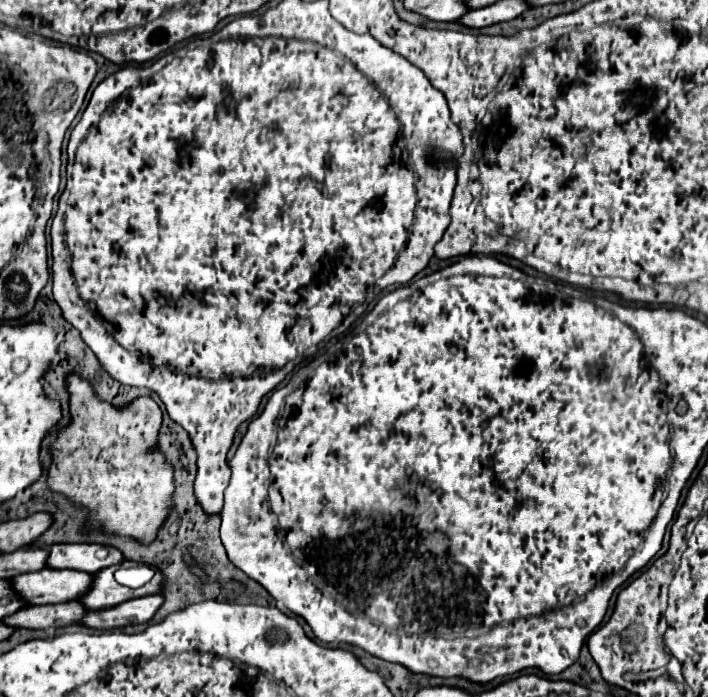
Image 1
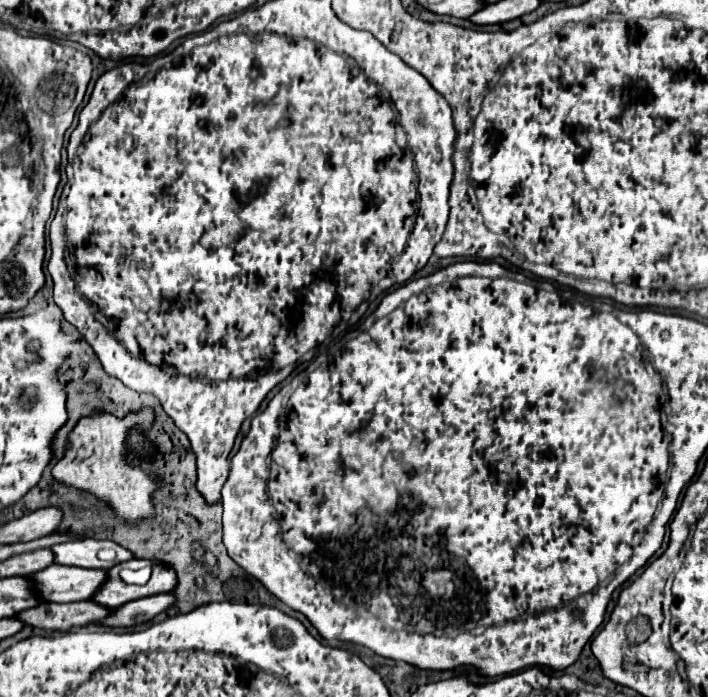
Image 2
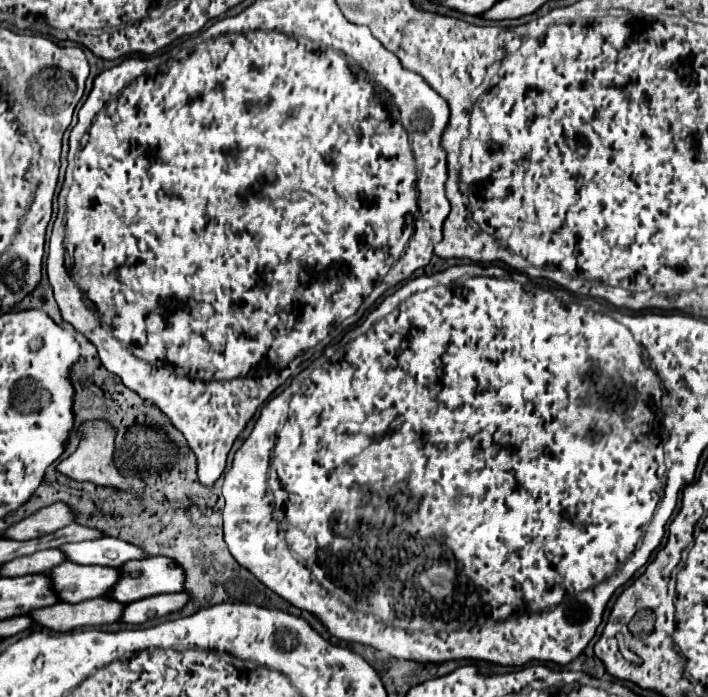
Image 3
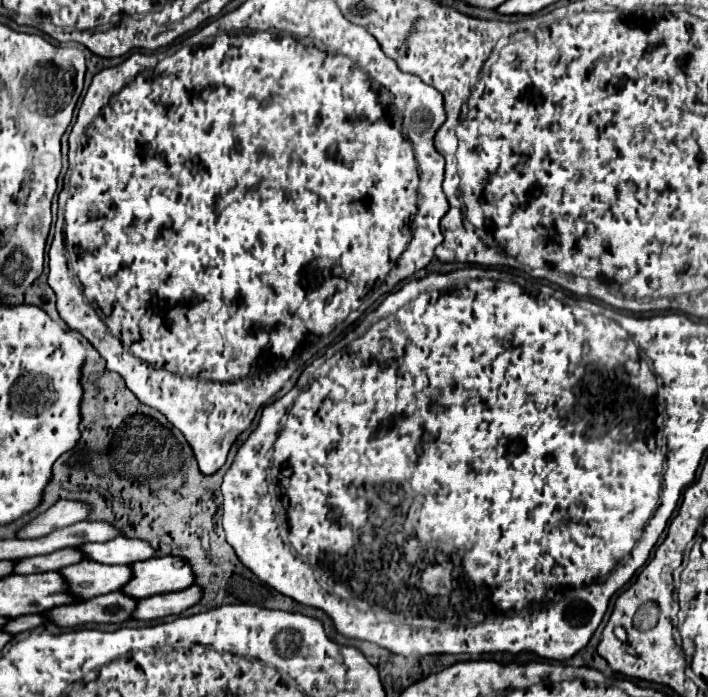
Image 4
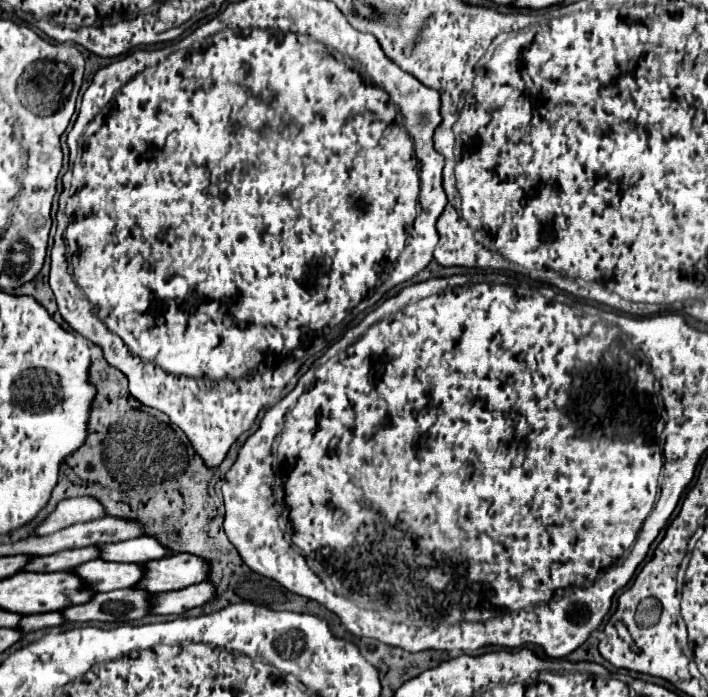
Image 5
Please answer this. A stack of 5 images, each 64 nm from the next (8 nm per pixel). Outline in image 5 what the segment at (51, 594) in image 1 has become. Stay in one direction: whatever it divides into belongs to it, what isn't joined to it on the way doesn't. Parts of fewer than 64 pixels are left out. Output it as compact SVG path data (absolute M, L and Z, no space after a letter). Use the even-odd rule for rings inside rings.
M102 558L90 560L80 568L74 568L88 588L96 592L108 592L118 588L134 588L144 578L144 566L132 562L106 562Z

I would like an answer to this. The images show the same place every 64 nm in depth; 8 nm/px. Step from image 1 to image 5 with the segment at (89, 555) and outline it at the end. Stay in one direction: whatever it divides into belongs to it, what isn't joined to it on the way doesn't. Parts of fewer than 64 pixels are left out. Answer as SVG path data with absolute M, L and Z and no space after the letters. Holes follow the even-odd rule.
M140 536L116 544L100 544L100 558L110 562L136 562L146 564L150 560L160 560L162 556L172 554L164 548L154 536Z

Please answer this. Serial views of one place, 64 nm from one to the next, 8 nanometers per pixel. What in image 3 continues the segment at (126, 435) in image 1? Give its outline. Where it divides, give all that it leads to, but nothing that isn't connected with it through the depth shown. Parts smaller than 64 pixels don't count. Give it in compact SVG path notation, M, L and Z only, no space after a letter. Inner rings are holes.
M98 420L98 424L84 424L80 428L84 432L84 438L80 442L80 446L76 448L76 452L72 456L68 456L66 460L62 460L58 464L58 470L62 474L68 474L76 480L92 480L96 484L102 484L102 486L116 486L116 488L132 488L136 492L142 490L144 482L138 480L138 478L122 478L116 470L116 466L112 464L112 452L114 452L114 428L102 420Z

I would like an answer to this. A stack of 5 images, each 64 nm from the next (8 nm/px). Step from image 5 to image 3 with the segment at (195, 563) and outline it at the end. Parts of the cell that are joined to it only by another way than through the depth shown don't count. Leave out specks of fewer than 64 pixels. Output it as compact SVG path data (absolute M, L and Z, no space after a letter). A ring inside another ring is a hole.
M148 556L128 562L120 568L120 572L120 584L116 584L110 594L114 600L120 600L124 604L156 594L184 590L184 570L166 556ZM134 572L140 572L140 576L132 576Z

